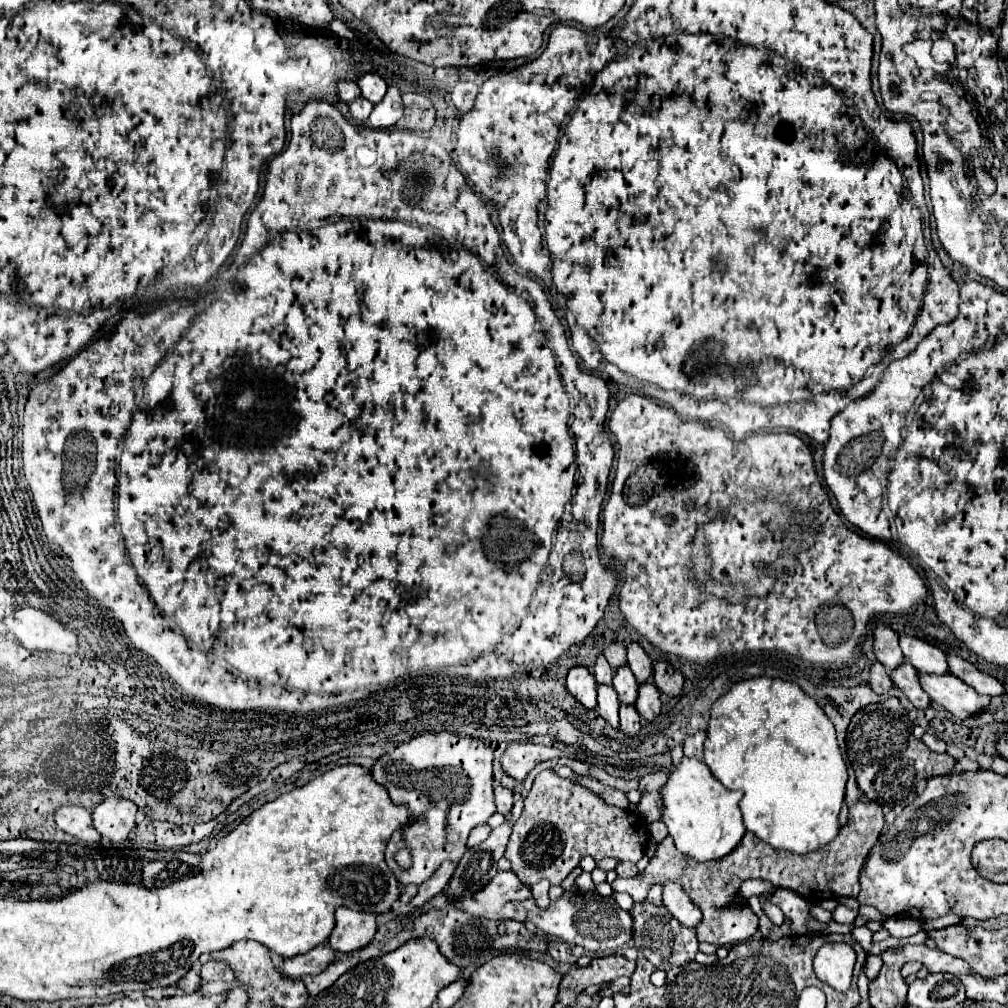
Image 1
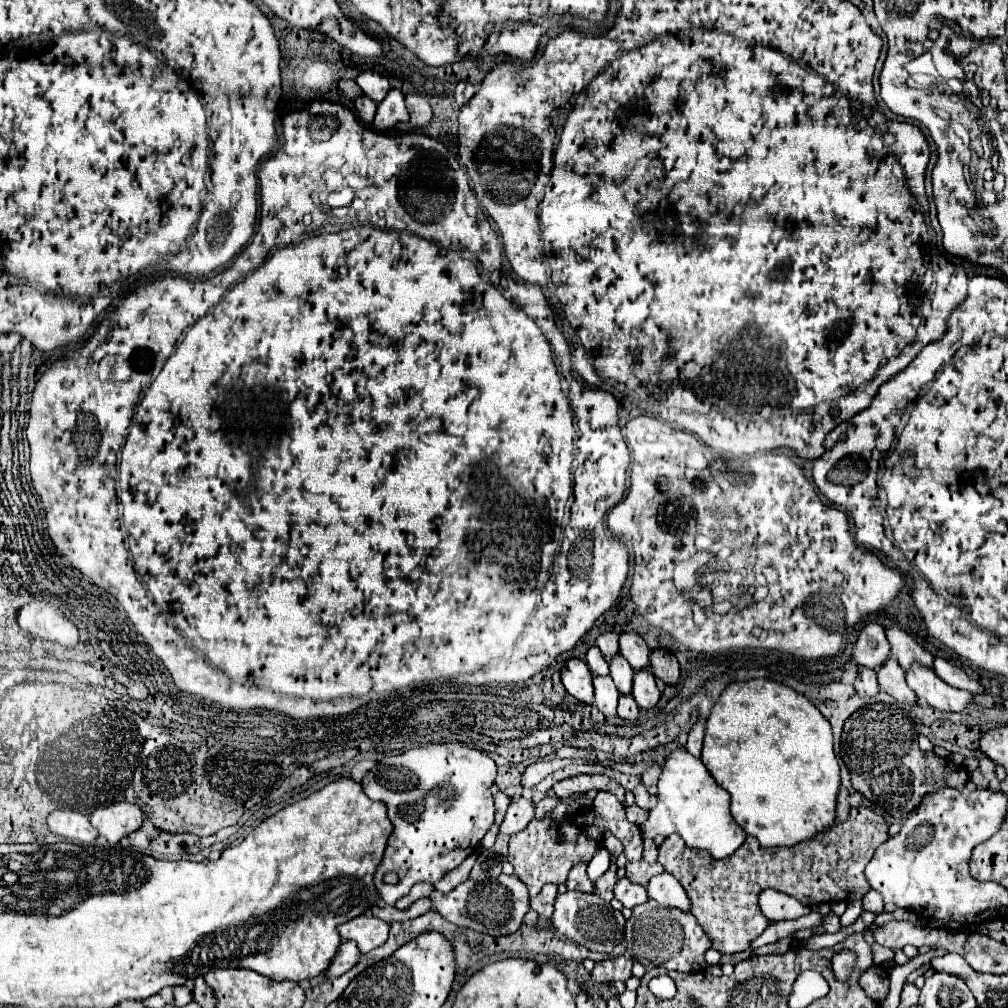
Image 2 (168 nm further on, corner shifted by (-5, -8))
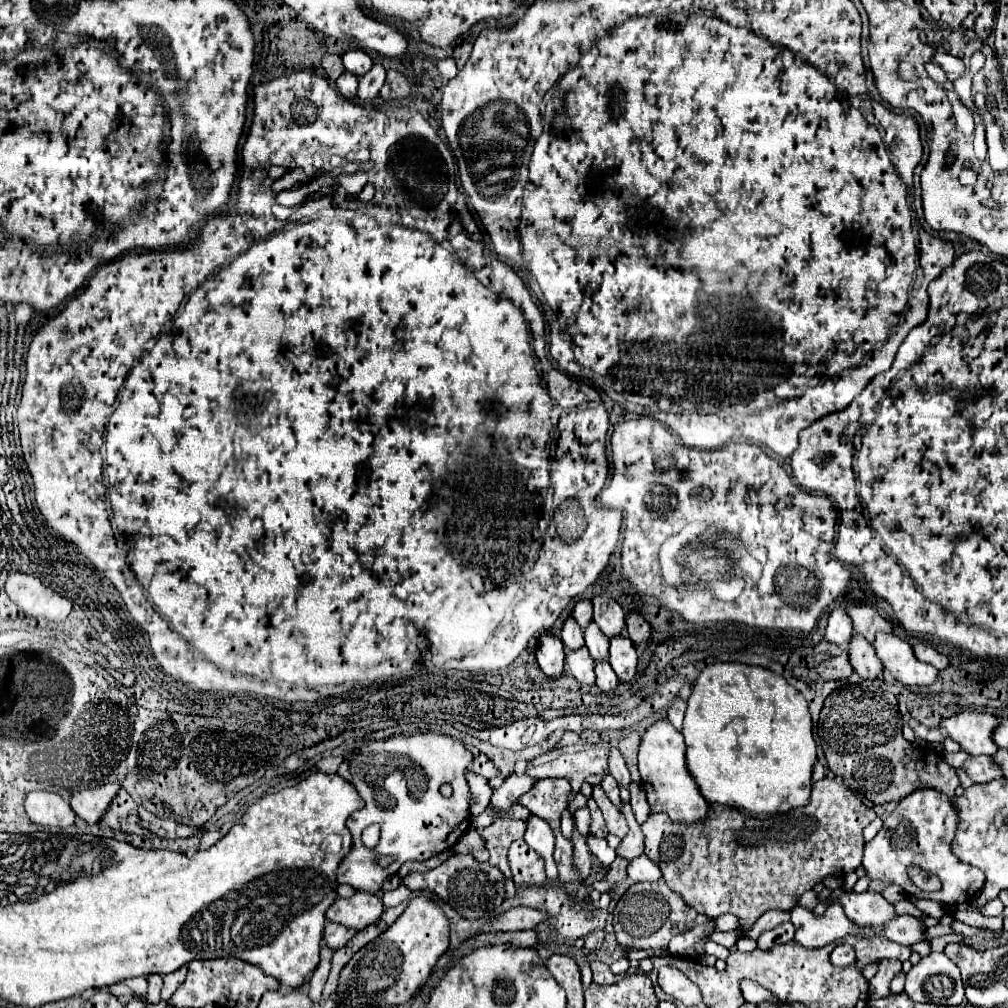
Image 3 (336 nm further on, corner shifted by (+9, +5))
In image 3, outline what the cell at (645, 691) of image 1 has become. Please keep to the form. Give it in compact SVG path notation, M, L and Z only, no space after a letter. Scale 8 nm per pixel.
M625 635L611 639L609 647L609 665L617 673L619 681L627 683L637 673L637 651L633 647L633 641Z

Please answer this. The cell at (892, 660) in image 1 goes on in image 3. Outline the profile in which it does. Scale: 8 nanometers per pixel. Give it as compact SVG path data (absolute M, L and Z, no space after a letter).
M835 609L829 617L829 625L825 631L825 639L835 645L849 645L849 639L853 639L853 621L843 609Z

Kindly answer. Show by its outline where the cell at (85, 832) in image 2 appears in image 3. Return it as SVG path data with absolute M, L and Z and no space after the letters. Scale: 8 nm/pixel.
M31 791L25 799L25 811L33 823L45 827L71 827L75 823L71 805L49 791Z

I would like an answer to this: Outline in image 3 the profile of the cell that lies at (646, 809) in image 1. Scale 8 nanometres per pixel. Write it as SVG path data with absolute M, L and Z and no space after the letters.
M611 749L611 755L609 755L609 773L615 777L615 781L623 787L629 787L631 783L631 773L625 765L625 759L621 755L619 749Z

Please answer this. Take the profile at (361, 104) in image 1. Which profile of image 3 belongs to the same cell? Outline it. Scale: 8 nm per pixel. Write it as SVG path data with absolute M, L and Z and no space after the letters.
M345 71L337 81L337 89L345 99L355 99L357 97L357 77L351 75L349 71Z

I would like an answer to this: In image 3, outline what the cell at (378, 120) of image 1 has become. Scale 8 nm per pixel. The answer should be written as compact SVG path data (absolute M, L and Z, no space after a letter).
M373 65L373 69L359 77L359 91L357 91L357 99L361 103L369 103L373 101L375 97L379 97L379 91L385 83L385 69L383 65Z

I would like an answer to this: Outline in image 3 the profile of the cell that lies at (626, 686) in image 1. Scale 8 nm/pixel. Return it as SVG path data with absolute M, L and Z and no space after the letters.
M591 623L585 629L585 647L589 649L589 653L595 661L607 661L607 657L609 657L609 639L601 633L601 629L595 623Z

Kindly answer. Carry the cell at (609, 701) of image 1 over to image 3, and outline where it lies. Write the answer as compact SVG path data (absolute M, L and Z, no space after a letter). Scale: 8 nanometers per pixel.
M581 647L577 651L569 651L565 657L565 665L579 683L595 685L595 675L593 675L595 661L589 655L589 651L585 651L585 647Z

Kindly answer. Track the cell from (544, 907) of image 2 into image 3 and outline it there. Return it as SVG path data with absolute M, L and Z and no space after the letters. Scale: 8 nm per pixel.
M513 841L509 849L509 865L513 871L513 881L517 887L543 887L547 883L545 869L543 869L543 859L539 857L537 851L527 847L527 843Z

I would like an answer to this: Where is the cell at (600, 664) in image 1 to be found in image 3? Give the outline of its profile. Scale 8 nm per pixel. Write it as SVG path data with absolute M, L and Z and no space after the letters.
M569 617L563 625L563 631L561 631L561 641L563 645L569 649L569 651L575 651L575 647L583 647L585 645L585 639L583 639L583 629L577 627L577 623Z

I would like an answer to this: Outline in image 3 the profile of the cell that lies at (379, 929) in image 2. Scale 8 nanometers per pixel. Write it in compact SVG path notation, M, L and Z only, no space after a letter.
M359 891L351 899L337 899L329 909L327 909L327 919L341 923L349 929L363 931L371 923L379 919L383 913L383 903L377 895L369 895Z

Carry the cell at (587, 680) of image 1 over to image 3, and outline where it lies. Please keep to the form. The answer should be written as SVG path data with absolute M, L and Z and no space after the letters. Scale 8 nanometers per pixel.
M545 633L539 637L539 647L537 647L537 663L541 671L549 677L561 677L565 669L565 649L559 637L553 637L551 633Z

